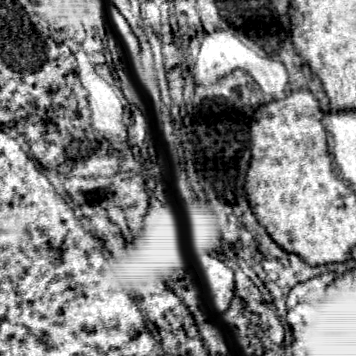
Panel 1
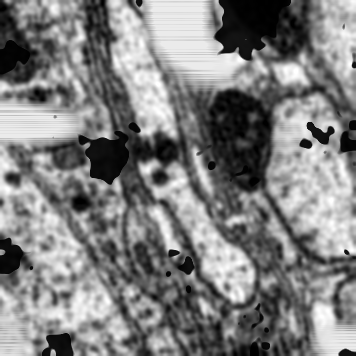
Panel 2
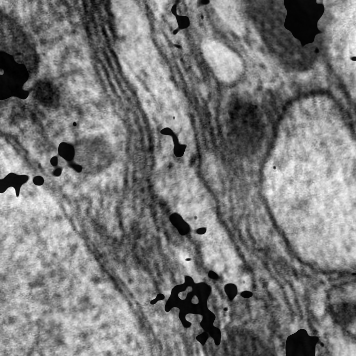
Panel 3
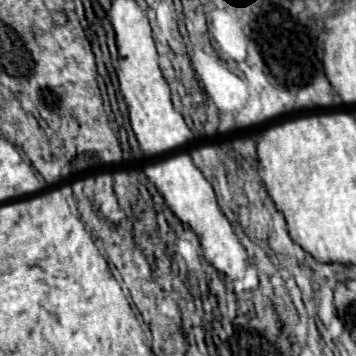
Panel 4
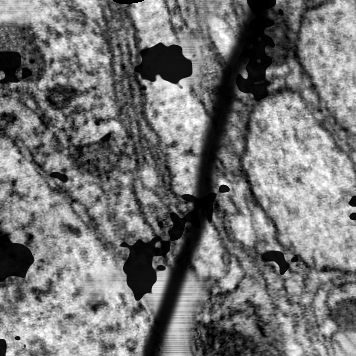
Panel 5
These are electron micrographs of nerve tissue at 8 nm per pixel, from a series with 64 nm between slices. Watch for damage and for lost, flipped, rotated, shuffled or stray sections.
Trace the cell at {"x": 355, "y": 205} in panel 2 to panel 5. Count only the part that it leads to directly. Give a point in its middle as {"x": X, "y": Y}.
{"x": 297, "y": 175}

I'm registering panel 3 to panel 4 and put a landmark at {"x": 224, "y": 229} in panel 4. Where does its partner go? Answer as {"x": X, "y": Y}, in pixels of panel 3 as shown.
{"x": 223, "y": 236}

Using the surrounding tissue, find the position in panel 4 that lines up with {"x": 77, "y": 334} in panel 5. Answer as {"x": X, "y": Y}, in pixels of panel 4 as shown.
{"x": 59, "y": 303}

